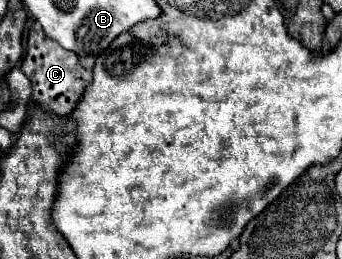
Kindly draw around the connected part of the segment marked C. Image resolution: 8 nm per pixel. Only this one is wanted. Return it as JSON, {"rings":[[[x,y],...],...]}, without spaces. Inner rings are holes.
{"rings":[[[36,23],[30,33],[28,33],[28,47],[26,47],[26,57],[20,65],[22,73],[30,79],[32,83],[32,101],[52,113],[52,115],[62,115],[66,117],[78,103],[80,95],[84,93],[84,89],[90,85],[92,81],[92,71],[84,71],[80,67],[78,57],[72,51],[66,51],[62,45],[54,43],[54,39],[48,39],[40,27],[40,23]]]}

